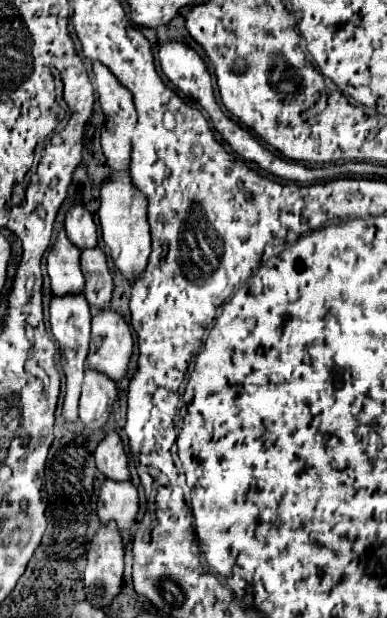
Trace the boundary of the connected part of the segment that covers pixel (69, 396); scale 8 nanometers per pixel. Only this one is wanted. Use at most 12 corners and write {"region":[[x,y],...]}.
{"region":[[84,295],[54,297],[50,329],[62,351],[62,417],[78,421],[90,343]]}

